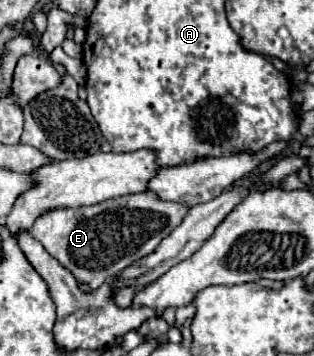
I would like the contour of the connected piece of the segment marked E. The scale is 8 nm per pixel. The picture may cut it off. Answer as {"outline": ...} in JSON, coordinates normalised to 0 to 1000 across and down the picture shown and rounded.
{"outline":[[[465,534],[452,545],[350,556],[299,579],[146,590],[121,607],[96,657],[153,713],[210,747],[242,787],[318,809],[350,775],[490,708],[503,685],[573,635],[599,590],[605,584],[573,567],[516,562],[497,539]]]}

